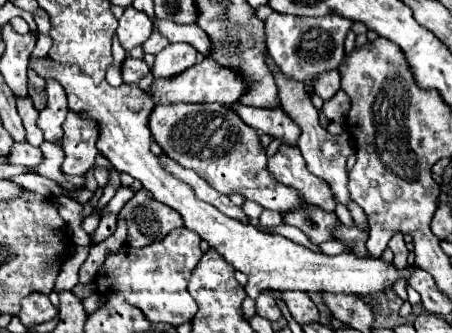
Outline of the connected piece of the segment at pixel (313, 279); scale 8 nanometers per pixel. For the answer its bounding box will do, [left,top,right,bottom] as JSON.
[30,58,410,298]

